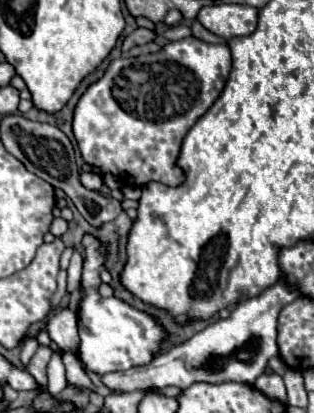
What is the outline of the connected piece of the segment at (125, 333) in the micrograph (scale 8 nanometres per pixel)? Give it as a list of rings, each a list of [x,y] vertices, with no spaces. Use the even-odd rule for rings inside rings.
[[[85,233],[83,239],[83,273],[81,273],[81,289],[83,289],[83,299],[79,303],[77,311],[77,329],[79,329],[79,351],[77,357],[81,359],[83,367],[93,373],[113,373],[113,371],[127,371],[131,367],[141,367],[149,365],[151,359],[161,351],[163,341],[167,339],[165,329],[161,323],[127,301],[119,297],[99,297],[99,285],[101,285],[101,271],[105,269],[107,261],[107,245],[97,239],[91,233]]]

